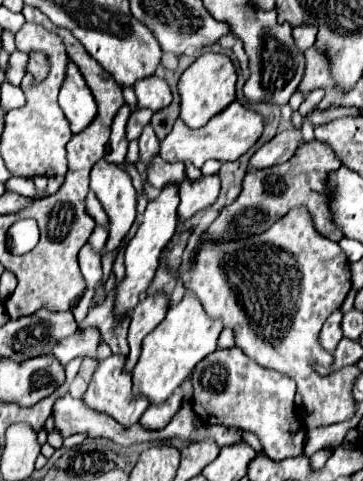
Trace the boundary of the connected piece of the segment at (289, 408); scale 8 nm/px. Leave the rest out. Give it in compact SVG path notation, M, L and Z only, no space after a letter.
M239 348L215 350L191 372L193 410L203 424L221 424L253 432L271 460L303 456L307 428L295 408L295 382L275 370L259 366Z

